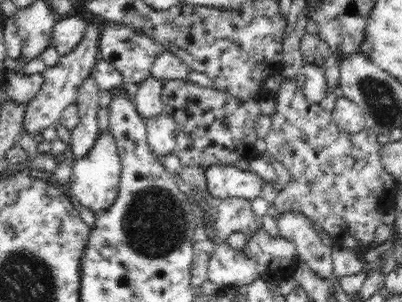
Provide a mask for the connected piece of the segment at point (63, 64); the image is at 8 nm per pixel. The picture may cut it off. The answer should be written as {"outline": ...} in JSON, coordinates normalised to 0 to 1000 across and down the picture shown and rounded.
{"outline":[[[236,56],[216,86],[214,106],[199,136],[199,146],[159,185],[134,219],[119,219],[107,235],[109,272],[95,311],[80,325],[65,351],[55,444],[65,437],[72,450],[90,450],[119,424],[139,417],[152,404],[154,377],[164,358],[187,348],[194,295],[204,285],[209,265],[226,245],[229,225],[246,192],[244,179],[244,119],[249,119],[249,66]]]}

